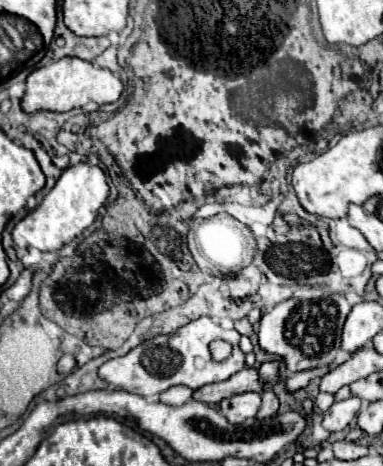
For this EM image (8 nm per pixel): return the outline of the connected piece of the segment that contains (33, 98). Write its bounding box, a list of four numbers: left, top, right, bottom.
[22,58,122,114]

